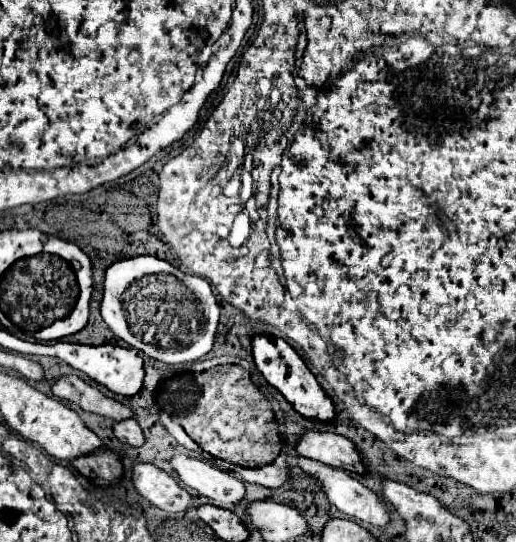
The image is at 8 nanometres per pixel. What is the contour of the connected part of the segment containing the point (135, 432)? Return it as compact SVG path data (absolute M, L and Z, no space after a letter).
M125 419L125 421L115 423L113 431L115 431L115 437L119 441L123 441L131 447L141 447L145 443L145 435L143 435L143 431L135 419Z

